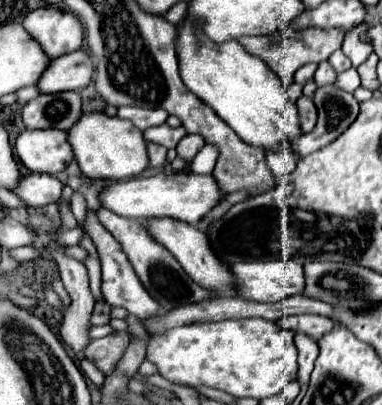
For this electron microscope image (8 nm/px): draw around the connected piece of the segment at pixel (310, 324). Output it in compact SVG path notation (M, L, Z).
M300 314L300 316L286 316L280 320L282 328L288 328L292 332L306 332L314 340L318 340L322 334L334 330L338 326L336 320L318 316L318 314Z

